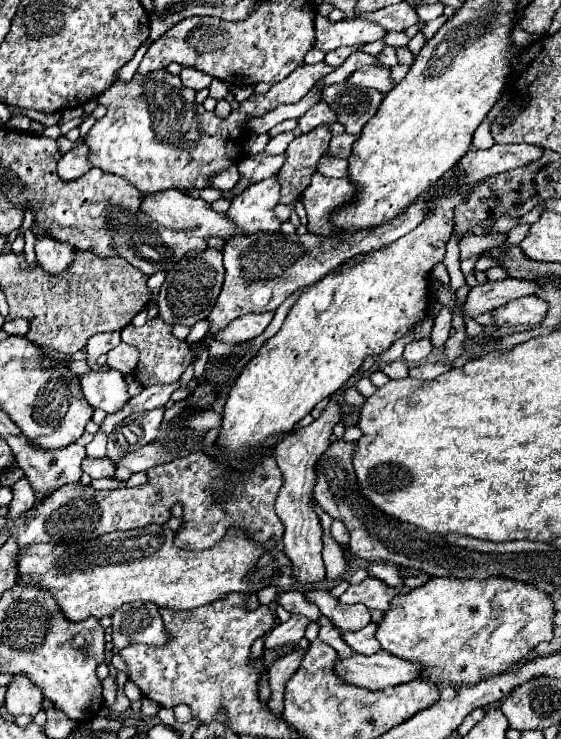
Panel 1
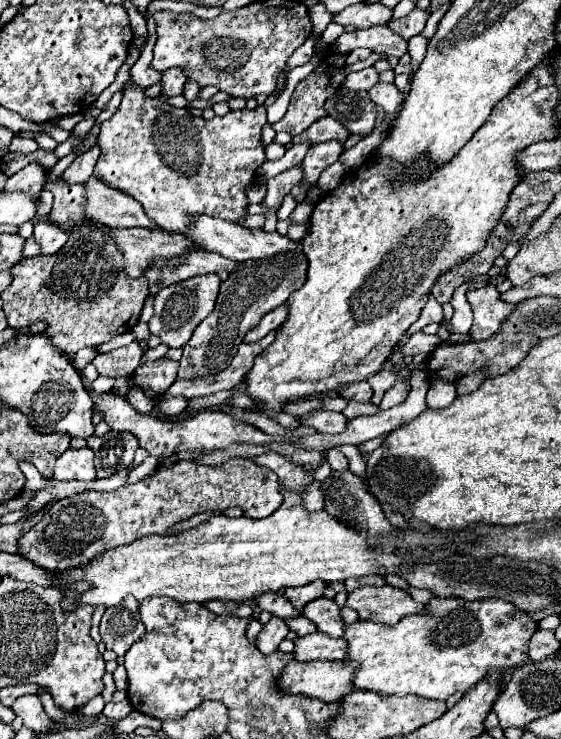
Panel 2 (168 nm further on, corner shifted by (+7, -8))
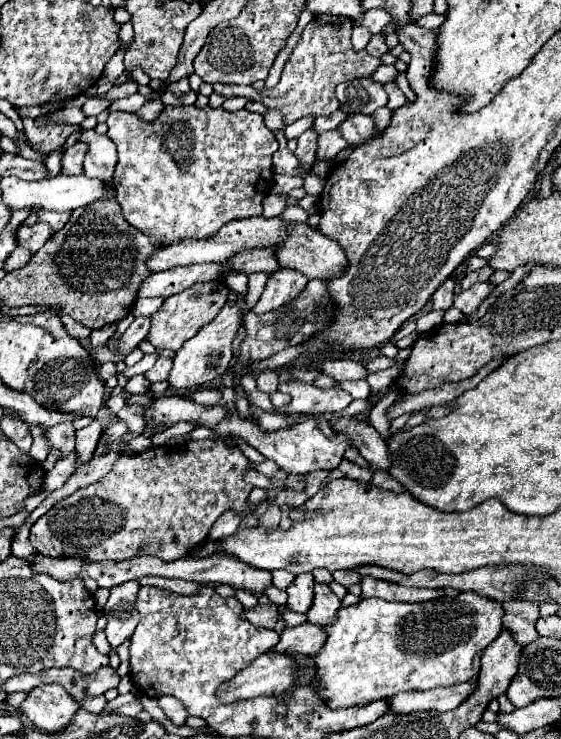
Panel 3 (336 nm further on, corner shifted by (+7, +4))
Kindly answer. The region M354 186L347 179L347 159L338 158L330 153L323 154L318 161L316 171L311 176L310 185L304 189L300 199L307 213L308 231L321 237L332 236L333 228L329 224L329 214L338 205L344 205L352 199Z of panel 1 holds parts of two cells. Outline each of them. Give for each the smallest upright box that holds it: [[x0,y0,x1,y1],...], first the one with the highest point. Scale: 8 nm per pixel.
[[316,153,347,178],[299,171,354,237]]

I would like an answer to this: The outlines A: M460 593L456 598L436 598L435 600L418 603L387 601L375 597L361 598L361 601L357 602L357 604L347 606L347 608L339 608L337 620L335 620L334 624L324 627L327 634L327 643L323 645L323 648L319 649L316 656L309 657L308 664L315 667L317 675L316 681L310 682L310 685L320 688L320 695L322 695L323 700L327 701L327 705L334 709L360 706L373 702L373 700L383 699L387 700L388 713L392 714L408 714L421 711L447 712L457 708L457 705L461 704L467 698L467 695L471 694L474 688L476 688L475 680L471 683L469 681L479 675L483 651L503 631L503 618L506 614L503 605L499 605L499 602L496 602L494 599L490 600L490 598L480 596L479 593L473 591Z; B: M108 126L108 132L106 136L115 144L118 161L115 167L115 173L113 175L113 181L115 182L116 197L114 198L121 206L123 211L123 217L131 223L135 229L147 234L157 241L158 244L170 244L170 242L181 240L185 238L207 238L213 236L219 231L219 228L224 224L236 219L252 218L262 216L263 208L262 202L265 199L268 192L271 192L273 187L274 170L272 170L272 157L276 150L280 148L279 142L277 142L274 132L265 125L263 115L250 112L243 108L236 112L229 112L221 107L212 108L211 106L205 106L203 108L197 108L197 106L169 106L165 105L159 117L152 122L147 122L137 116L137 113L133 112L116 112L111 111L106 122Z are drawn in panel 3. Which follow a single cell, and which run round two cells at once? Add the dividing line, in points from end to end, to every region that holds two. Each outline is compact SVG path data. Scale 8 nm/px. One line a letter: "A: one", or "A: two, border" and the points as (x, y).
A: two, border (468, 682), (432, 687), (430, 689), (399, 691), (385, 698)
B: one

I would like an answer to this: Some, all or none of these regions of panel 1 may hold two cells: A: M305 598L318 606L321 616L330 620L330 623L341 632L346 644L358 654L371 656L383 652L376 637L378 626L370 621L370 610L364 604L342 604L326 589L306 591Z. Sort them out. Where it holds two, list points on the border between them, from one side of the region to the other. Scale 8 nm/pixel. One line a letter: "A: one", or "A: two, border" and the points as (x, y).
A: two, border (371, 621), (362, 629), (341, 632)

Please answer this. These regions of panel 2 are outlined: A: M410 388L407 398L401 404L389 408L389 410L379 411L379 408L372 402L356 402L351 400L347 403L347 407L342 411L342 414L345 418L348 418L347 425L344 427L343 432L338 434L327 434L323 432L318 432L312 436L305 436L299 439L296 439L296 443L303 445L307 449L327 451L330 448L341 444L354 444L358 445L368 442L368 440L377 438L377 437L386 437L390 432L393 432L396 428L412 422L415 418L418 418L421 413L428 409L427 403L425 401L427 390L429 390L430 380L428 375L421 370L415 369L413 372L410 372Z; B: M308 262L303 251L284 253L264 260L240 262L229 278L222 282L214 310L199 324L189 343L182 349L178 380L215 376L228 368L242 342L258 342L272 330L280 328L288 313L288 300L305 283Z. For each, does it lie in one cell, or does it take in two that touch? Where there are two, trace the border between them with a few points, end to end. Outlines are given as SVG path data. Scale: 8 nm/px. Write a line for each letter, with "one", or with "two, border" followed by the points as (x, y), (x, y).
A: two, border (378, 412), (363, 415), (348, 419)
B: two, border (287, 303), (283, 303), (268, 311), (243, 337), (244, 340)

